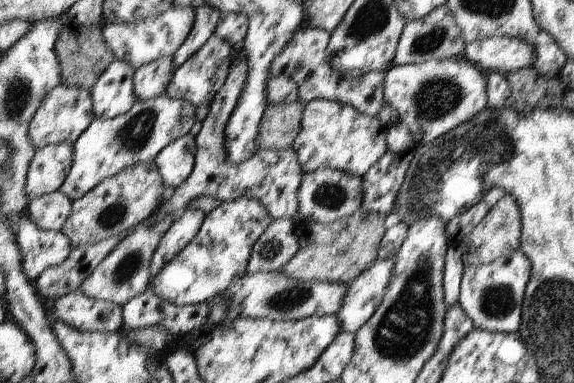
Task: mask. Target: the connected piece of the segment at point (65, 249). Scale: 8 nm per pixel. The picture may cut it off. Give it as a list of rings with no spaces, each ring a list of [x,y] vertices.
[[[28,212],[19,222],[18,242],[23,252],[23,270],[33,283],[49,268],[61,266],[71,256],[74,248],[62,231],[39,228]]]

